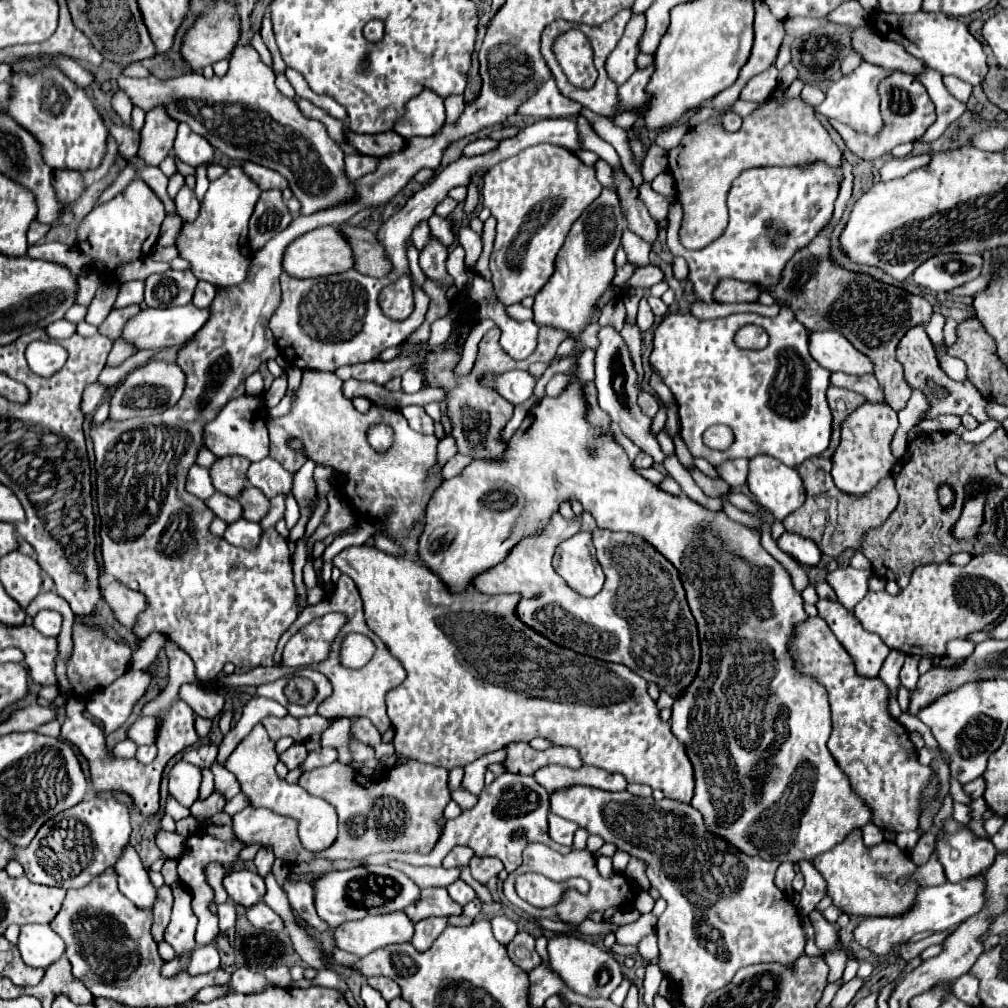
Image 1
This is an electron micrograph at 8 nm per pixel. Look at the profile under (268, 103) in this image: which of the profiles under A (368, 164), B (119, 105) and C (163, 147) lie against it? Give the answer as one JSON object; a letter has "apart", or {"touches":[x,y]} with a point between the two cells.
{"A":{"touches":[346,170]},"B":{"touches":[127,96]},"C":{"touches":[166,110]}}

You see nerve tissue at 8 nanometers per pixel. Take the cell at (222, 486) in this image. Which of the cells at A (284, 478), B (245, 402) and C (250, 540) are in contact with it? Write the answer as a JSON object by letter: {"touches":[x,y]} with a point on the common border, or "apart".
{"A":{"touches":[246,473]},"B":{"touches":[236,455]},"C":"apart"}

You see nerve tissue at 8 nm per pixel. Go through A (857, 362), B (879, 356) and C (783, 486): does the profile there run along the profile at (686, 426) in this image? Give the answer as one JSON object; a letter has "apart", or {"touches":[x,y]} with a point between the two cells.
{"A":{"touches":[813,358]},"B":{"touches":[796,317]},"C":{"touches":[775,459]}}

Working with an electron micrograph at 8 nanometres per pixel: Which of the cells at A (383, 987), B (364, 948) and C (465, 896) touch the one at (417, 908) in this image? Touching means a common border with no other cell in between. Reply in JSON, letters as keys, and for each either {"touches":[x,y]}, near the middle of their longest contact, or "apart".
{"A":"apart","B":{"touches":[408,917]},"C":{"touches":[452,899]}}

